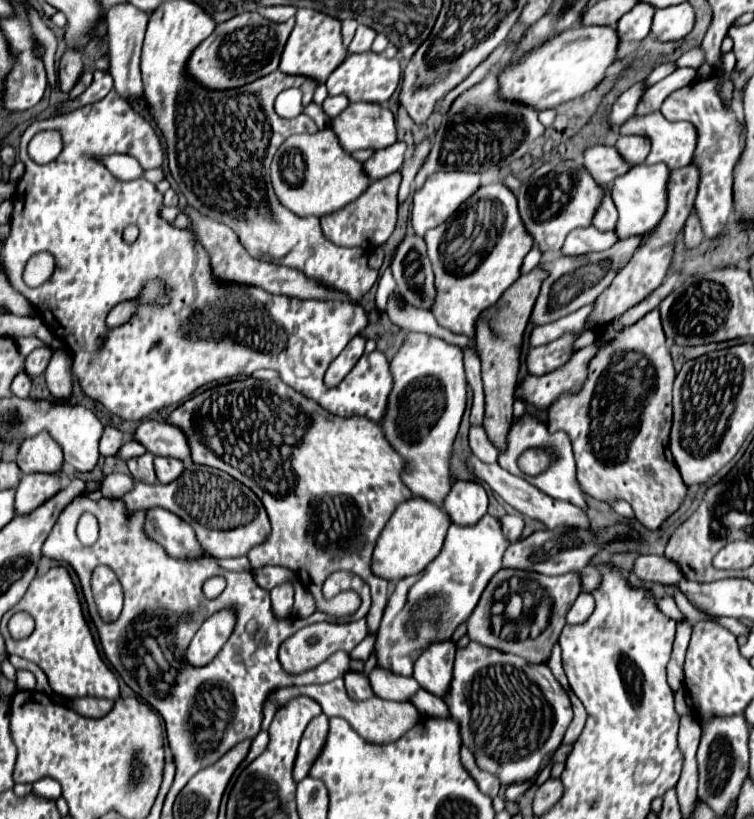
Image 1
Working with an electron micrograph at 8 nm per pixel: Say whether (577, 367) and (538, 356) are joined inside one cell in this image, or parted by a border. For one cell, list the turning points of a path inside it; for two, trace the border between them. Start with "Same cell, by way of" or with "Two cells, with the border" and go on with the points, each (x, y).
Two cells, with the border (530, 374), (541, 376), (564, 366), (573, 356), (575, 350), (573, 346), (577, 337)

